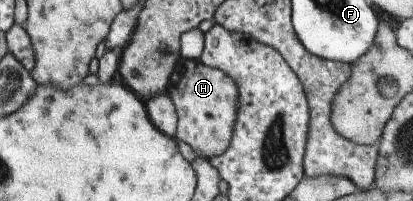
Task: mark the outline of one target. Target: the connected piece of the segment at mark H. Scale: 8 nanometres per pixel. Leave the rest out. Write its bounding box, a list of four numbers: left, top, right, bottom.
[166,61,238,158]

